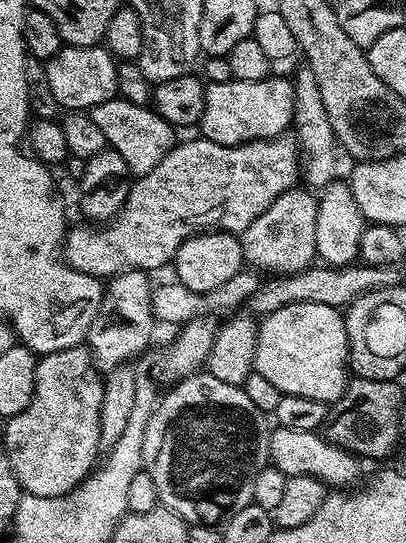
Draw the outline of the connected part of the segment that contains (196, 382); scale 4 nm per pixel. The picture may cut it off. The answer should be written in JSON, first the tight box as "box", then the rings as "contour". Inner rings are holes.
{"box":[143,373,271,527],"contour":[[[208,373],[189,375],[186,379],[181,379],[179,382],[172,384],[168,390],[169,392],[166,395],[164,392],[160,396],[157,408],[153,410],[145,426],[143,435],[143,469],[147,473],[151,473],[151,481],[155,481],[155,489],[157,490],[160,506],[169,507],[175,513],[179,513],[179,517],[183,517],[185,522],[190,525],[217,527],[224,524],[225,520],[239,509],[243,509],[248,503],[253,502],[255,477],[259,477],[259,473],[269,463],[269,432],[271,427],[270,424],[265,424],[265,419],[267,419],[266,412],[260,411],[252,403],[251,397],[247,397],[244,386],[227,385],[227,381],[219,381],[219,377]]]}

